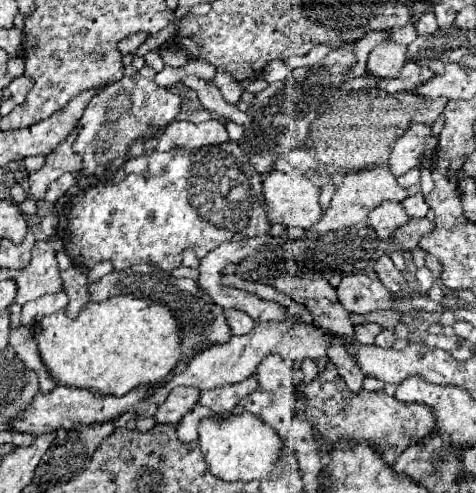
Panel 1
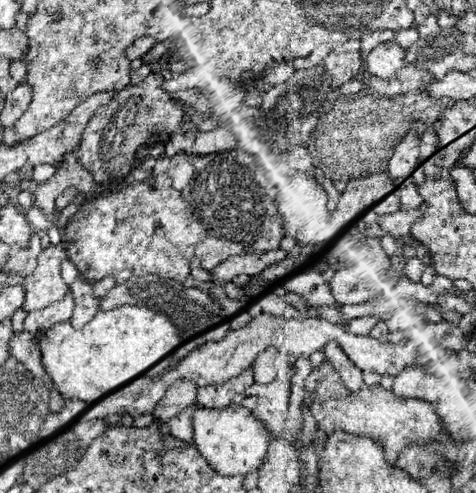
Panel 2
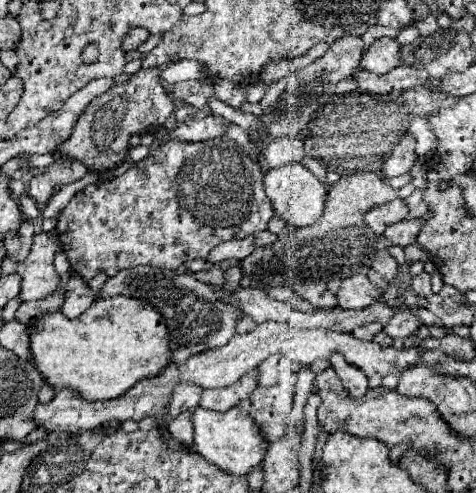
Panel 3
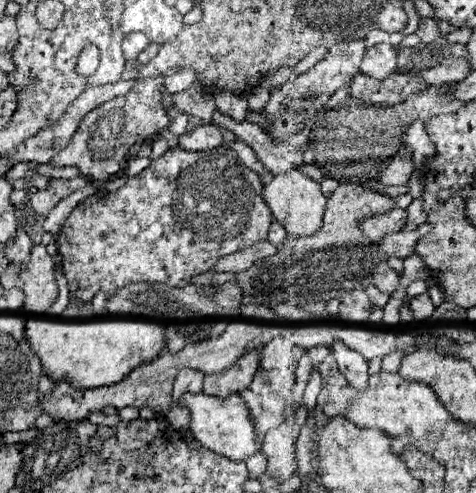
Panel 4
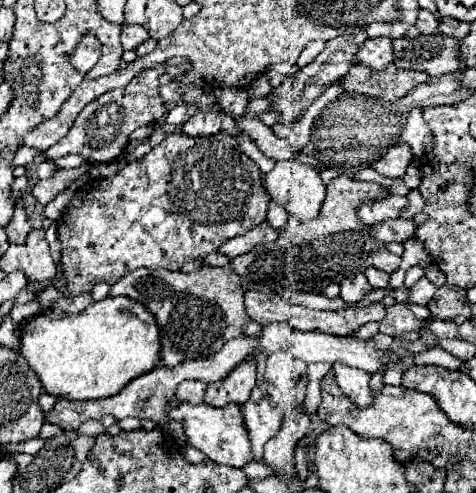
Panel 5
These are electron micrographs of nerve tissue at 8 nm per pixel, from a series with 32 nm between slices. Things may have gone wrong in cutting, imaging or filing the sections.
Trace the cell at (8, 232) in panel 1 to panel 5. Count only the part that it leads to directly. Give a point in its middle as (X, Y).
(40, 66)

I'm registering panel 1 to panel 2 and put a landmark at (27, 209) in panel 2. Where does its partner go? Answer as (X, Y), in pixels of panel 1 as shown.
(20, 199)

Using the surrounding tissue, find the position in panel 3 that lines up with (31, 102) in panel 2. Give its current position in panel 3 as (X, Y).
(25, 94)

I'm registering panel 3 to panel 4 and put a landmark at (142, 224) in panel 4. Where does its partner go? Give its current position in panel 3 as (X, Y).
(142, 209)

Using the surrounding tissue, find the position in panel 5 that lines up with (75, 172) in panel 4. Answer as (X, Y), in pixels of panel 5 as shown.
(75, 161)

